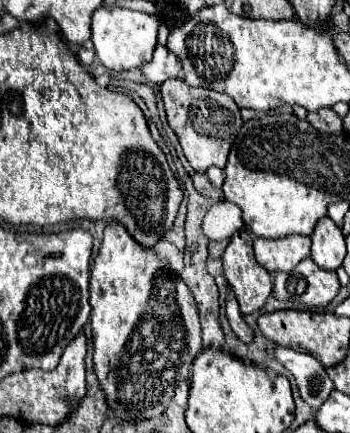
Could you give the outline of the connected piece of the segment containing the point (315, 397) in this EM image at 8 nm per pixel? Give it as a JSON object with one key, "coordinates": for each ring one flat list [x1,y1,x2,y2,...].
{"coordinates":[[274,347,270,355,294,375,302,399,312,409,318,409,334,391,334,383,326,375,326,369,312,355,298,353,290,347]]}

